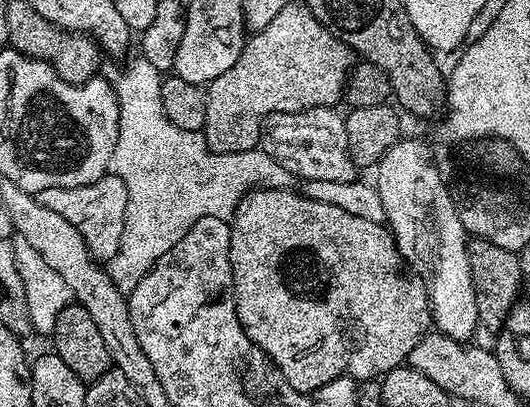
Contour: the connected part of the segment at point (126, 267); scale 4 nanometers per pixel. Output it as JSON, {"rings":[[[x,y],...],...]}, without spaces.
{"rings":[[[136,58],[119,77],[114,77],[113,87],[119,103],[119,133],[117,146],[113,146],[110,175],[121,178],[127,191],[125,206],[125,230],[121,234],[121,246],[113,258],[106,261],[105,269],[109,278],[117,286],[117,290],[130,294],[153,270],[153,266],[193,226],[193,222],[201,222],[201,218],[221,218],[230,221],[235,215],[241,198],[253,188],[290,188],[294,189],[297,177],[277,158],[273,158],[262,147],[256,146],[240,152],[215,152],[207,145],[202,132],[183,132],[165,114],[165,106],[161,106],[161,86],[164,77],[148,60]]]}

